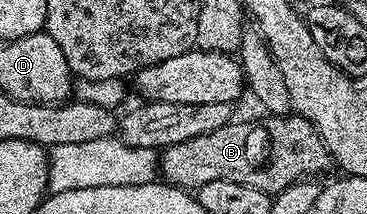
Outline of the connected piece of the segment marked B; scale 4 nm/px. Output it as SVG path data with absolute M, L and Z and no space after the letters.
M294 113L288 116L268 116L266 120L267 132L283 133L282 159L273 159L266 167L267 151L259 145L259 139L265 135L262 127L253 123L232 121L221 128L213 129L207 135L184 140L162 150L159 155L160 178L168 185L186 191L196 191L206 183L226 179L228 182L241 183L276 195L300 180L307 169L322 165L327 150L309 121Z

